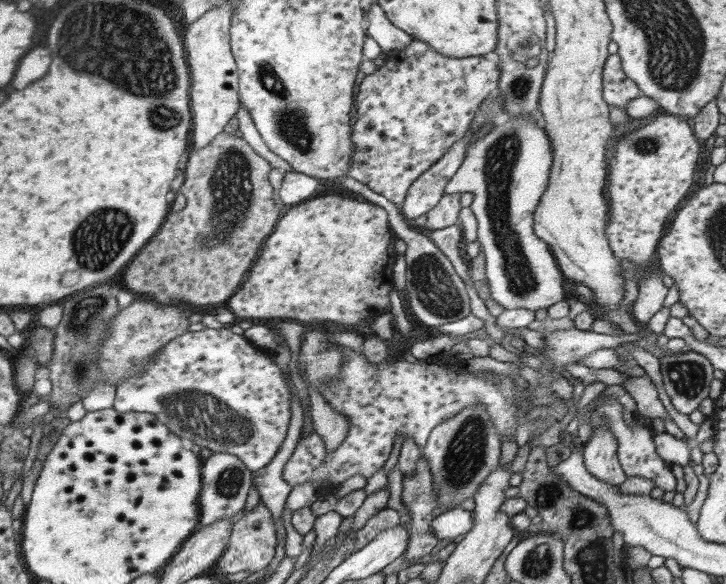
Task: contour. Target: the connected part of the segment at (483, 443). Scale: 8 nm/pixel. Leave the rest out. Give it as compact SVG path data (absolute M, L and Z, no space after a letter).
M476 402L463 408L452 418L434 427L427 443L423 446L423 456L432 472L432 485L437 494L439 506L462 506L464 500L473 498L490 472L499 467L502 450L499 434L487 408Z

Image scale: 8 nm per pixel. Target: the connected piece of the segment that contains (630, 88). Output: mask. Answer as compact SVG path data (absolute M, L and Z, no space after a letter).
M618 53L610 55L603 66L602 73L603 99L612 106L625 109L627 102L642 96L641 90L633 80L625 75Z

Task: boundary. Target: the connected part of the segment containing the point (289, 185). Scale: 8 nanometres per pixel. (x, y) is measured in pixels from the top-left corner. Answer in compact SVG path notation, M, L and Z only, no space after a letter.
M294 170L288 171L285 172L279 189L279 198L286 207L298 205L316 196L320 192L320 186L322 184L317 178Z

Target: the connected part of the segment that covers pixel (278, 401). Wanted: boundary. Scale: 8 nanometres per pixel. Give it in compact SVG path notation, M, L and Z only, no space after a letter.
M226 326L219 329L206 328L196 332L186 332L182 336L178 336L171 343L164 346L154 358L151 367L143 371L138 371L123 380L115 388L115 401L113 407L118 412L147 412L152 414L158 420L163 421L176 436L180 438L189 438L192 442L201 446L201 448L209 448L212 452L230 452L237 456L251 471L260 472L268 463L271 462L274 455L280 450L281 444L287 435L289 422L291 419L291 400L296 399L295 387L290 379L290 372L286 366L288 357L284 357L282 353L277 351L275 354L258 349L252 345L244 336L233 334Z

